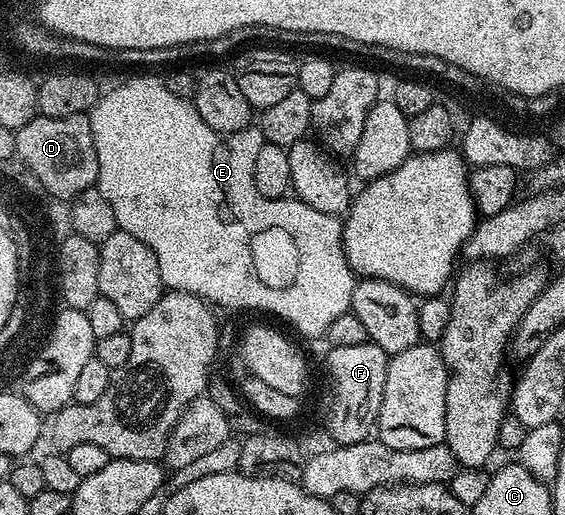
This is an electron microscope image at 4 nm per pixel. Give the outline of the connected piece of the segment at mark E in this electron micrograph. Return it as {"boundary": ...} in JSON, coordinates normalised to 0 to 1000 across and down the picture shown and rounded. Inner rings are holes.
{"boundary":[[[239,148],[207,165],[198,179],[184,177],[158,223],[175,317],[175,373],[200,404],[209,449],[235,454],[242,470],[257,470],[257,478],[271,485],[290,561],[354,575],[375,594],[389,590],[395,598],[453,598],[458,606],[481,606],[510,621],[536,652],[570,654],[582,633],[589,633],[595,617],[604,617],[604,610],[618,604],[632,538],[607,491],[607,437],[602,421],[568,416],[568,408],[554,408],[554,400],[540,400],[540,392],[526,384],[478,388],[462,379],[455,361],[444,365],[451,351],[451,320],[444,317],[444,245],[432,249],[427,260],[377,254],[363,245],[363,237],[356,237],[356,221],[349,221],[343,200],[333,188],[306,183],[306,175],[299,175],[294,161],[274,148]]]}

